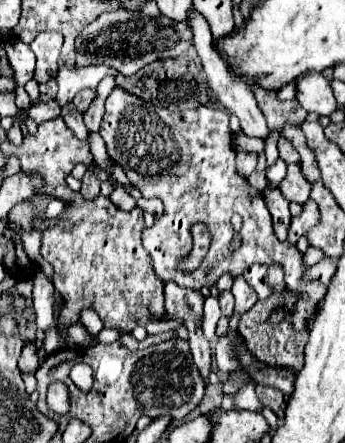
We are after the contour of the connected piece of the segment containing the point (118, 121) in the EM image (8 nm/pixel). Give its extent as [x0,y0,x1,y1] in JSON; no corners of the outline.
[100,86,326,332]

